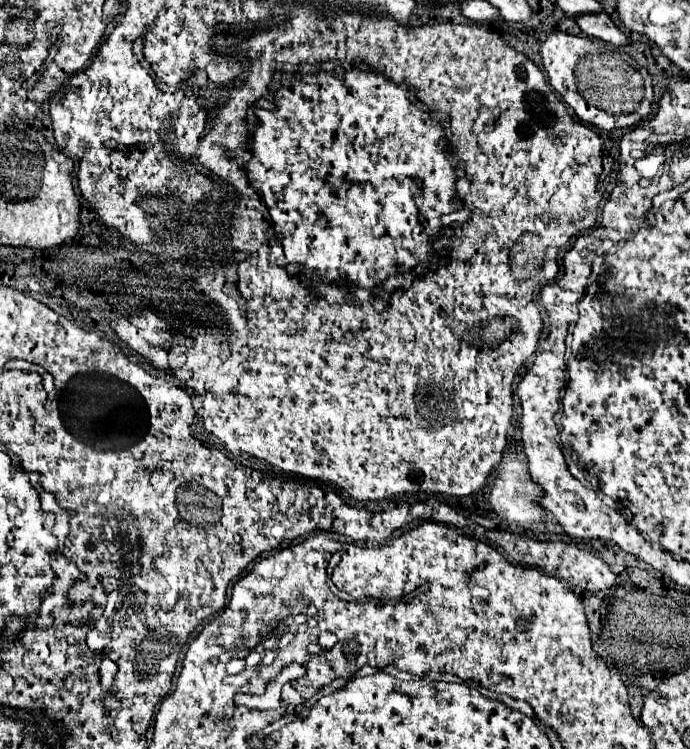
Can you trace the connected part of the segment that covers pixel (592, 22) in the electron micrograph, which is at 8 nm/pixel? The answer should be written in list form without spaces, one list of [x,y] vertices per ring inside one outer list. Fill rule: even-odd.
[[[606,12],[600,14],[588,14],[588,16],[580,16],[580,20],[576,20],[580,30],[588,36],[594,36],[598,40],[604,40],[612,46],[628,46],[632,40],[612,22],[612,18]]]

